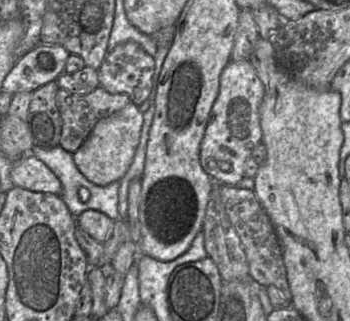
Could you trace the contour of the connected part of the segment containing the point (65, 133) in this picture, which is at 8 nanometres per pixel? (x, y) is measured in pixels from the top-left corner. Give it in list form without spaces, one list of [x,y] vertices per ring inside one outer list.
[[[102,87],[85,95],[59,89],[57,105],[62,130],[59,146],[73,154],[87,139],[97,122],[131,103],[126,94],[112,94]]]

